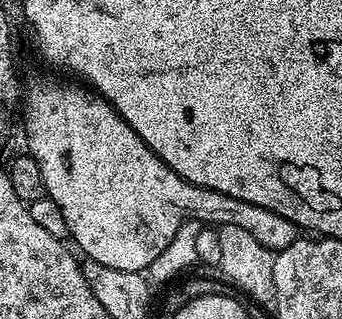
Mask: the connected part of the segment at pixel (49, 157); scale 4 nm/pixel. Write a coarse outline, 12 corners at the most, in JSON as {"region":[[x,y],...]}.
{"region":[[23,94],[28,153],[90,262],[148,271],[184,222],[274,252],[287,216],[193,186],[100,94]]}

